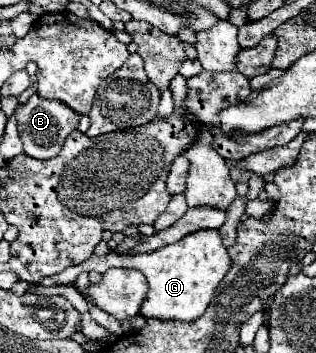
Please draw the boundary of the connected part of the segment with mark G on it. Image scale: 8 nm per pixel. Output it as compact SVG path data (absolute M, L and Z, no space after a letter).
M199 230L195 234L189 234L187 238L165 246L163 250L155 250L151 254L139 254L139 256L117 256L115 252L109 252L105 256L91 256L87 262L69 266L63 272L43 278L39 286L68 285L74 283L81 272L99 272L105 274L111 266L129 266L143 270L149 292L143 300L143 306L139 314L143 318L157 318L157 320L183 320L191 322L199 316L203 316L205 308L209 306L215 288L227 274L231 266L231 258L227 254L227 248L221 242L219 230Z

